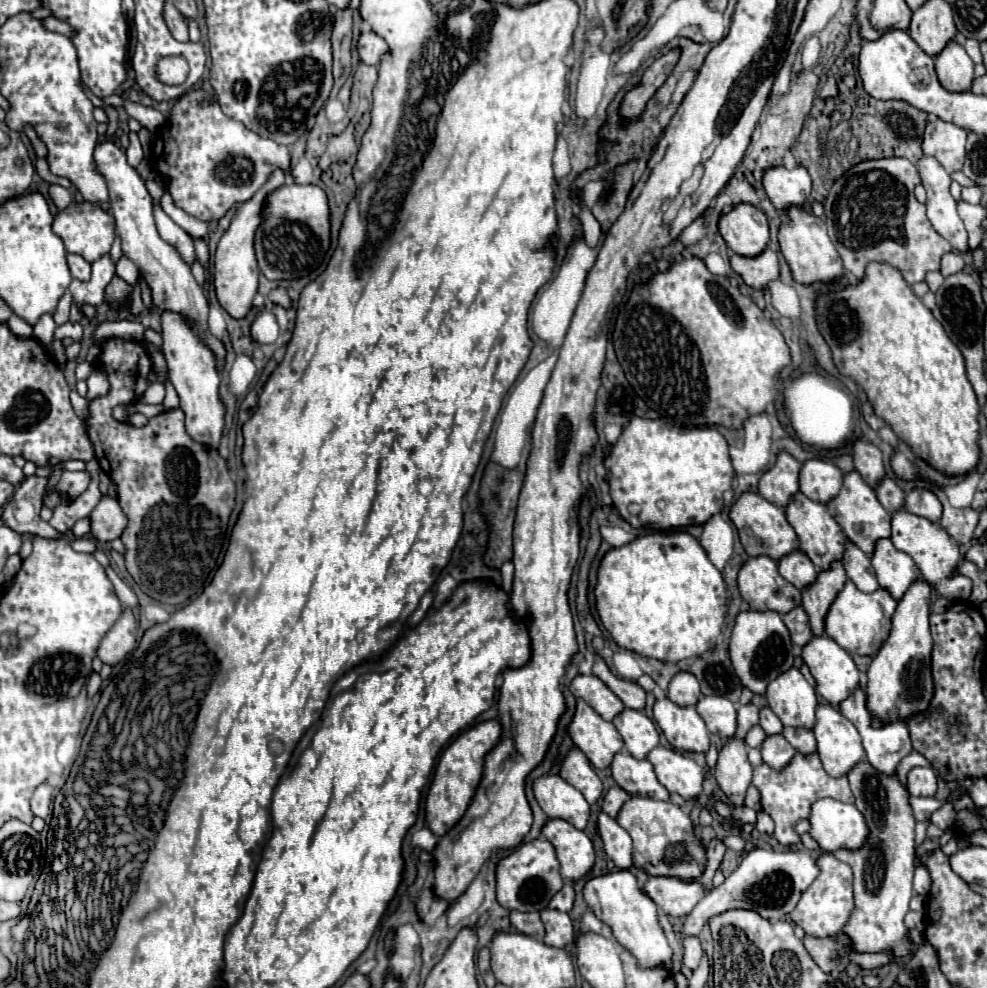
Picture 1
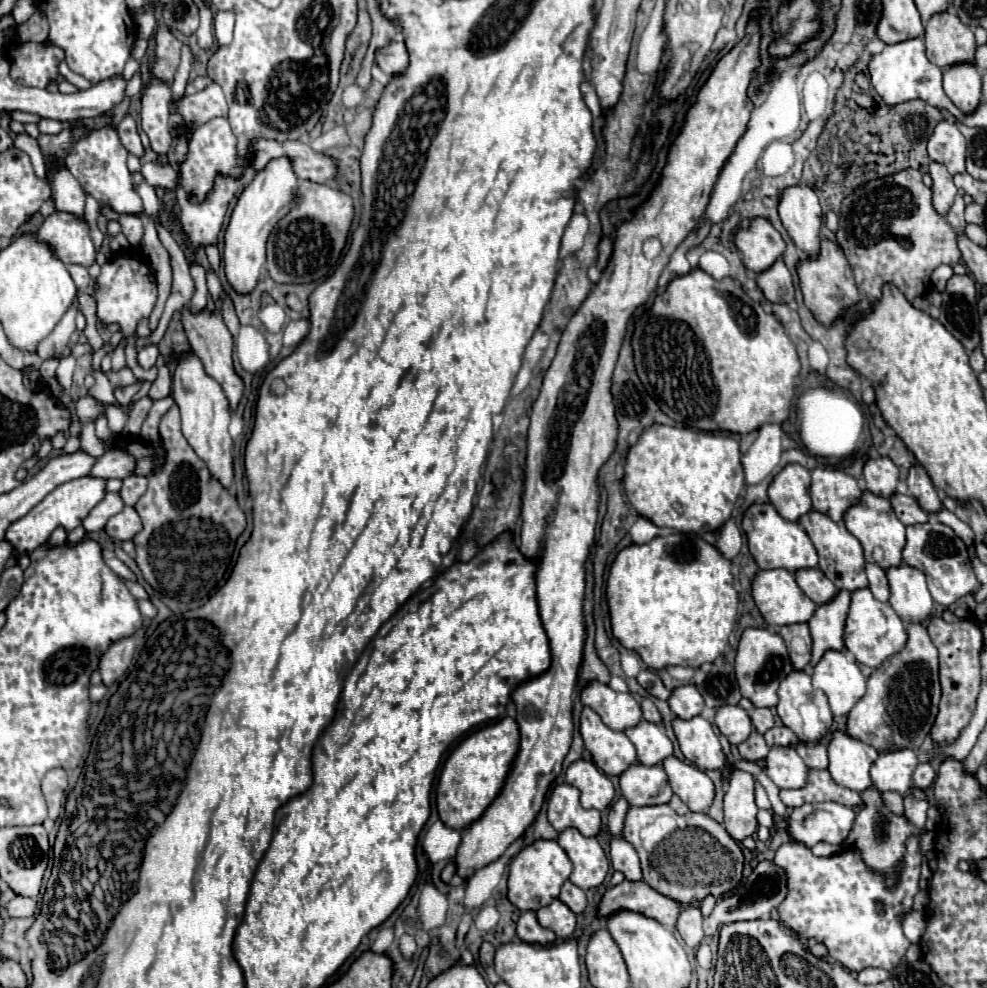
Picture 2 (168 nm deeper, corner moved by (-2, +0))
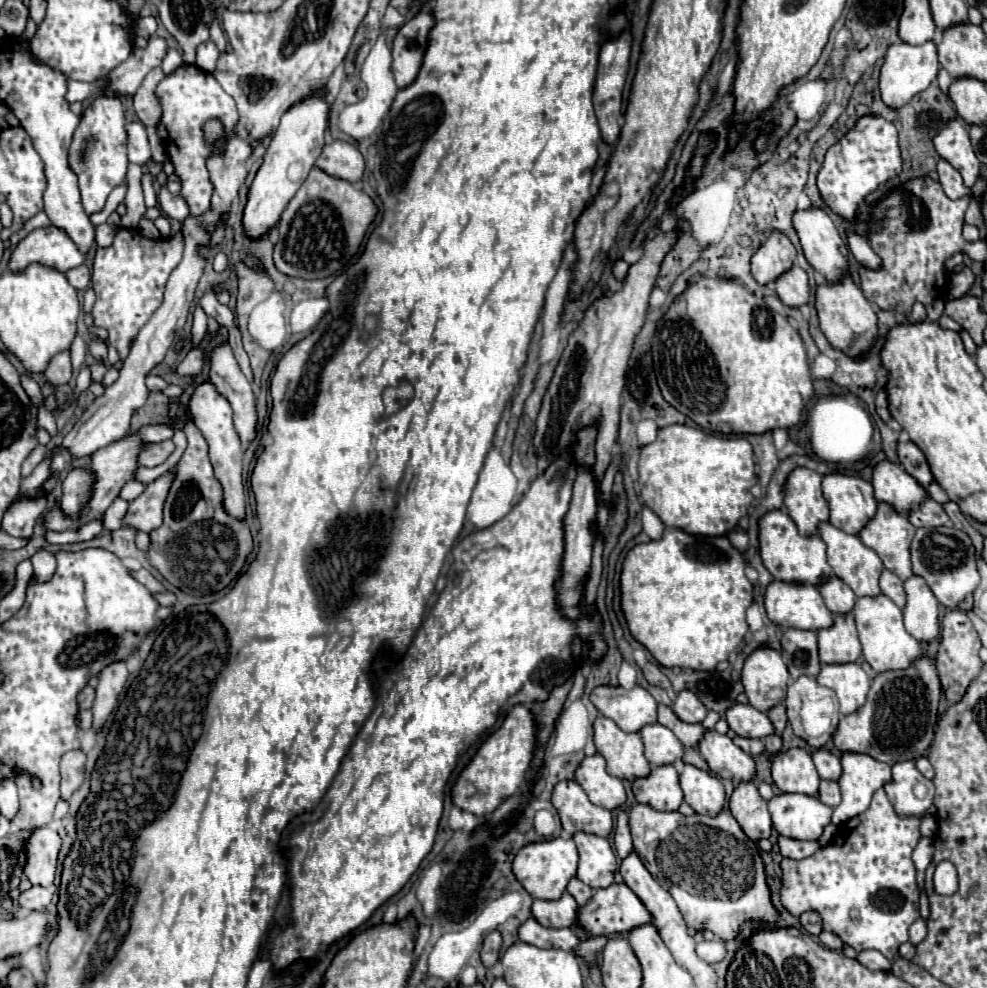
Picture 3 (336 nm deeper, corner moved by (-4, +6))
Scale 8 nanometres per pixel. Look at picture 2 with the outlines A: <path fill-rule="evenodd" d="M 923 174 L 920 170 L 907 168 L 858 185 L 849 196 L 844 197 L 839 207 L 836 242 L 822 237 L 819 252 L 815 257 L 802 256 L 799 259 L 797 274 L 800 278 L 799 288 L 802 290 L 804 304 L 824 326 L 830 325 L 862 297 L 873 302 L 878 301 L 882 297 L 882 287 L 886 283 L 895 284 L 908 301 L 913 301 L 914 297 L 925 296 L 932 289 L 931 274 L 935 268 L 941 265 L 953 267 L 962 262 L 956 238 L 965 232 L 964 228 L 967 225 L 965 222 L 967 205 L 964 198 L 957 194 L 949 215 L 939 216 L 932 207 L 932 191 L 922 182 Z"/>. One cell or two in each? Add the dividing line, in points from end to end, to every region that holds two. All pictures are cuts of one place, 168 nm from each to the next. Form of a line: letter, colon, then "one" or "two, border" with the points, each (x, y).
A: two, border (836, 241), (849, 264), (857, 290), (862, 296)

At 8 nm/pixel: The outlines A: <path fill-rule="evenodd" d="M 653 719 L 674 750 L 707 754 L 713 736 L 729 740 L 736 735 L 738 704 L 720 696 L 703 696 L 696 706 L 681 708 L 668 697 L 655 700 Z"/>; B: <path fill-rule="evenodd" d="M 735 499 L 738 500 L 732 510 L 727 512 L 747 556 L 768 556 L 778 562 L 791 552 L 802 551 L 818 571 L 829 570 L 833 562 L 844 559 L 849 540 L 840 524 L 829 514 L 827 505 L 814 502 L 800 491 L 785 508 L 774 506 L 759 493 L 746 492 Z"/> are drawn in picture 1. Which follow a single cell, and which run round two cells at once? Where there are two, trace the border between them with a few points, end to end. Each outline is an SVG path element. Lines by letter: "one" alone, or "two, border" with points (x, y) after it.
A: two, border (695, 707), (695, 711), (703, 720), (712, 736)
B: two, border (785, 508), (785, 517), (796, 534), (799, 550)

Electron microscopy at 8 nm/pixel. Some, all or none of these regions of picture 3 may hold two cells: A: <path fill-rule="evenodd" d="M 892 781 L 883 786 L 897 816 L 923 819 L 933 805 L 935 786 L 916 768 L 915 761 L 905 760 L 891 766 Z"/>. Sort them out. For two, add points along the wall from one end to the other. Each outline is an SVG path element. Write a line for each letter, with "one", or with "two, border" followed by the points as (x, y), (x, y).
A: one

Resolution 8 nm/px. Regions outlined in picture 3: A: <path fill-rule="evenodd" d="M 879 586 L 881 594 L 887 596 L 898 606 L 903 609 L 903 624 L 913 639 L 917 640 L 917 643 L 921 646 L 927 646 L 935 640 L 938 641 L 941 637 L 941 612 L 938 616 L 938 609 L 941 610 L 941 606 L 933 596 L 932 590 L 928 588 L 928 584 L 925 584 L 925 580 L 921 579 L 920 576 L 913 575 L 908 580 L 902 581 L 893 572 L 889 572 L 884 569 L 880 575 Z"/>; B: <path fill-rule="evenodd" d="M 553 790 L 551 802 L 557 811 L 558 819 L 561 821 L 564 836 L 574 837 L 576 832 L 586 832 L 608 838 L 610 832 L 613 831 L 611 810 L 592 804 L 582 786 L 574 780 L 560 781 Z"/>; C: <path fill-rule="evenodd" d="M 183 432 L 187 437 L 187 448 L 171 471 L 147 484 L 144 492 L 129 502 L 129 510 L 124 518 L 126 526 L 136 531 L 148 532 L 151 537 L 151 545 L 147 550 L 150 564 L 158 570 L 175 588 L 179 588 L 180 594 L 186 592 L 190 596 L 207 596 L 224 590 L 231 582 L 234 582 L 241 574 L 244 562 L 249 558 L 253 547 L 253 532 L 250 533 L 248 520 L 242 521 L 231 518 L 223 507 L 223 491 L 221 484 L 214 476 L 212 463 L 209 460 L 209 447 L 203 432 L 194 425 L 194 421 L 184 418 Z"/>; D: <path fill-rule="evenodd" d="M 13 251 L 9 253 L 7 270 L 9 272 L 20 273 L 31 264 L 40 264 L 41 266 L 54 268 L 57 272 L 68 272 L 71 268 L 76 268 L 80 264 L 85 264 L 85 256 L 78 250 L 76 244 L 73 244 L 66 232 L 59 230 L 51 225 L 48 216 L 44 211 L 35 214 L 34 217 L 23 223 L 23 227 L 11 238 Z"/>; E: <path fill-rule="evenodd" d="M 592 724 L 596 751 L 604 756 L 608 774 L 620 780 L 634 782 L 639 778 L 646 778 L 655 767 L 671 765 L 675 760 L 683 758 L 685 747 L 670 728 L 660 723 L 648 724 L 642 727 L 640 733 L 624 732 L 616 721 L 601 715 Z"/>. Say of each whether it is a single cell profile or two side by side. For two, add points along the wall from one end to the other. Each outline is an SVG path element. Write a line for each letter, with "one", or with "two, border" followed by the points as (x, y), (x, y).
A: two, border (904, 581), (903, 588), (906, 595), (904, 608)
B: one
C: two, border (172, 471), (174, 477), (163, 503), (162, 523), (149, 533)
D: two, border (50, 225), (31, 229), (13, 246)
E: two, border (639, 733), (645, 757), (652, 769)

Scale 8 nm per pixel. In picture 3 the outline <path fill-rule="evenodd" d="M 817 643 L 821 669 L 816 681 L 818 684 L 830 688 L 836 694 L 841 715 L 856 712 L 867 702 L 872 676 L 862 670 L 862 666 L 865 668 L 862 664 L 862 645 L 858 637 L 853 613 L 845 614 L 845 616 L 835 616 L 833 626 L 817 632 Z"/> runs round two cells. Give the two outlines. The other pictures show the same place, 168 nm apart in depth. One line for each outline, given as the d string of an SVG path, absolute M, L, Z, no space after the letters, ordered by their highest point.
M853 613L835 616L834 625L817 632L821 665L862 662L863 652Z
M862 662L821 665L816 681L836 694L841 715L852 714L867 702L872 676L862 666Z

